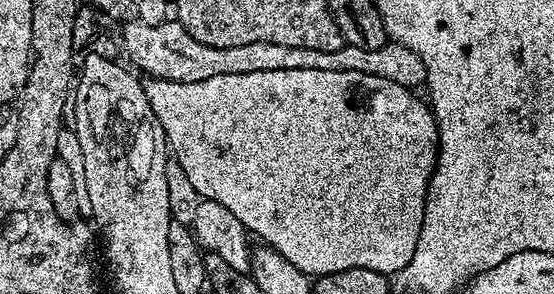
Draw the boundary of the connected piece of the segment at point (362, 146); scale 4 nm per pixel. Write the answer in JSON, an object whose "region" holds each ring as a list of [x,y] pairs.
{"region":[[[273,69],[265,73],[225,73],[221,77],[209,77],[196,83],[178,83],[151,77],[143,83],[143,92],[147,94],[156,124],[169,151],[171,146],[170,154],[179,162],[181,169],[185,169],[185,177],[189,177],[196,193],[225,205],[225,209],[229,209],[229,213],[233,213],[233,217],[237,217],[237,221],[241,221],[241,225],[254,238],[256,235],[259,241],[285,257],[285,261],[289,261],[297,270],[309,277],[318,277],[364,267],[391,277],[394,271],[395,274],[403,272],[409,261],[413,261],[417,237],[423,224],[427,186],[435,167],[439,134],[428,104],[420,96],[419,100],[412,88],[385,81],[385,77],[373,77],[356,71]]]}

